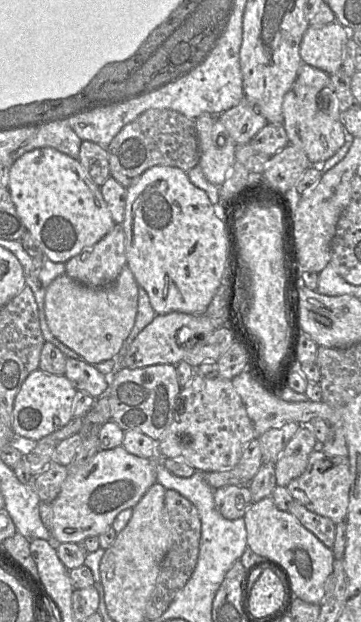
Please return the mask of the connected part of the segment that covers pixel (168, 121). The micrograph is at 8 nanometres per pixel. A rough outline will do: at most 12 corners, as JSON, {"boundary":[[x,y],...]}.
{"boundary":[[150,109],[107,153],[125,188],[153,166],[200,160],[195,119]]}

